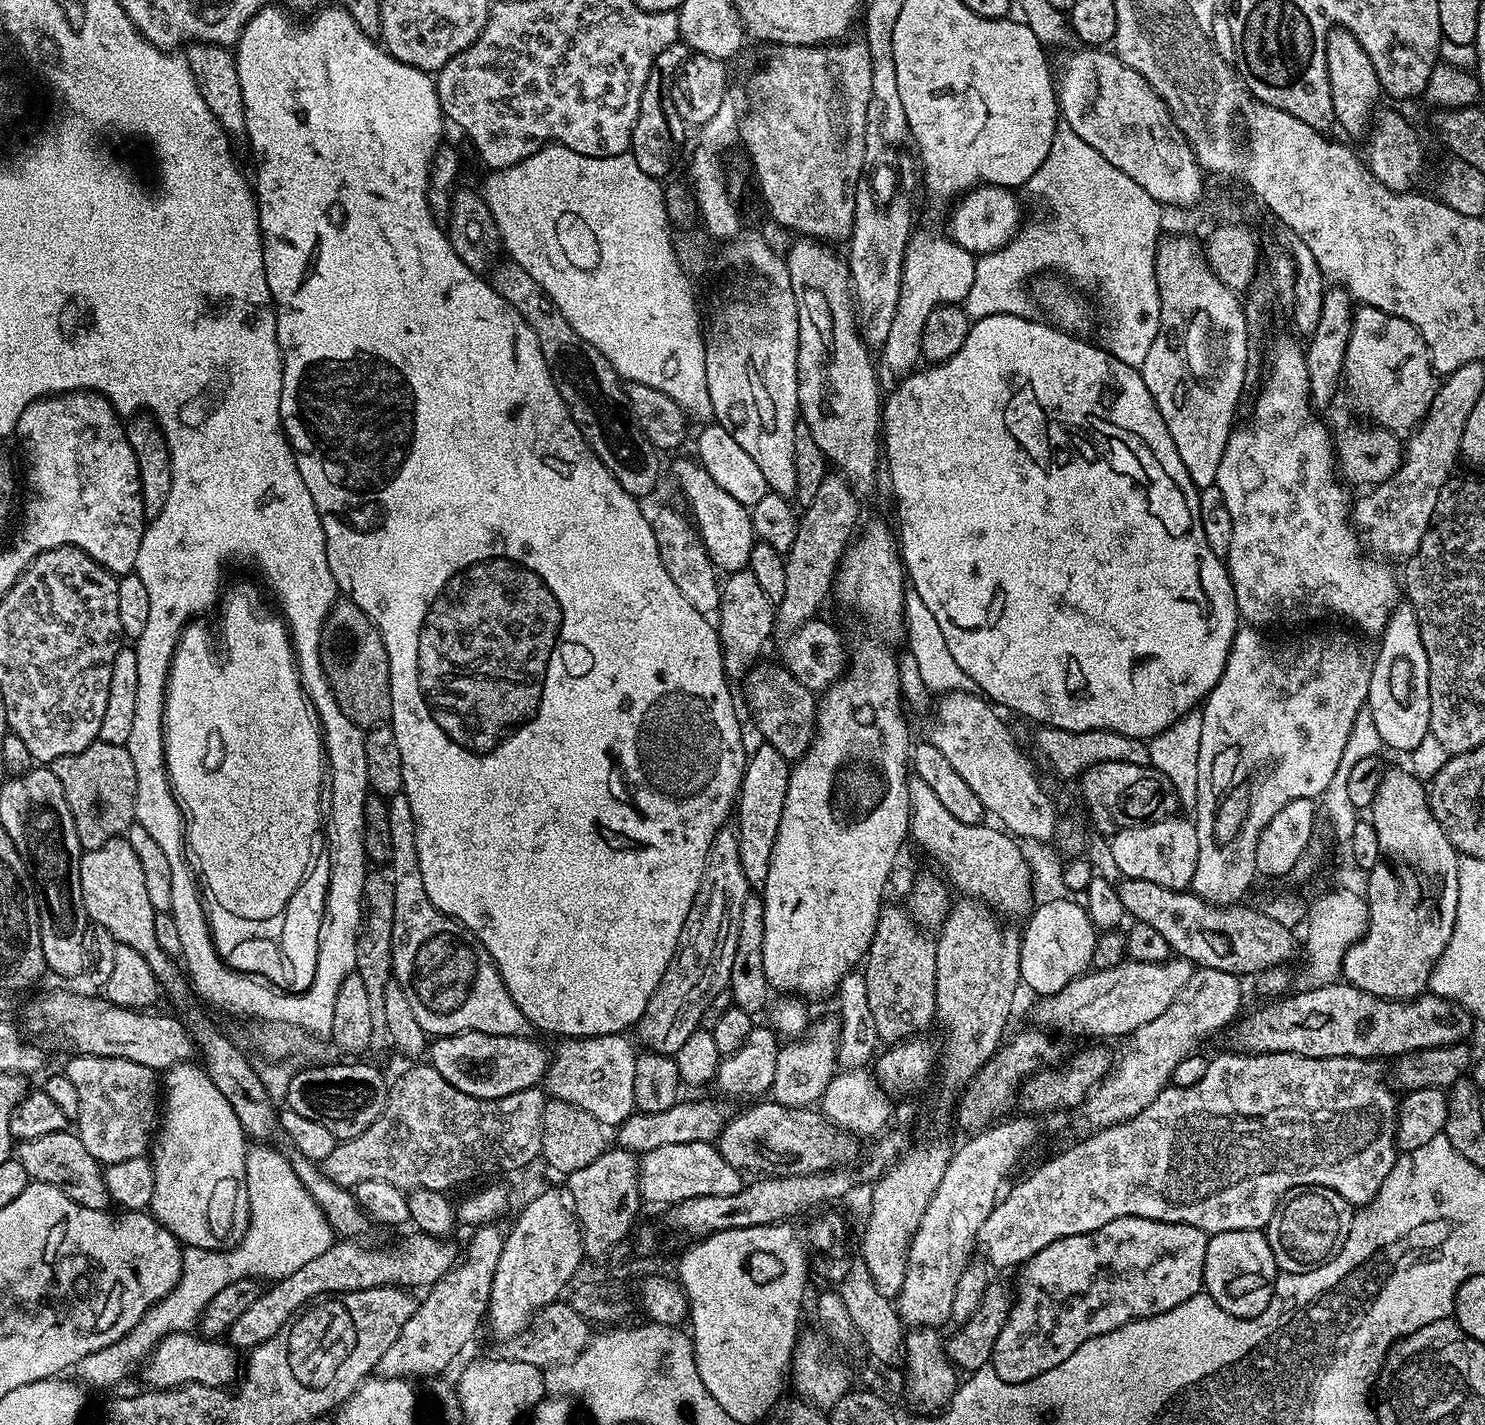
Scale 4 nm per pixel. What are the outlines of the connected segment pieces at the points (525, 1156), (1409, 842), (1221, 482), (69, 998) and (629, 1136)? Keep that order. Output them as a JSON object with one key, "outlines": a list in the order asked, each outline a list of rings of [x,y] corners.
{"outlines":[[[[416,1062],[413,1068],[408,1068],[401,1074],[400,1080],[391,1081],[388,1089],[388,1097],[384,1103],[382,1114],[376,1121],[372,1123],[366,1130],[362,1130],[362,1134],[358,1134],[349,1140],[339,1141],[334,1150],[330,1150],[330,1154],[322,1162],[322,1171],[330,1182],[334,1182],[339,1188],[355,1190],[362,1182],[390,1182],[395,1188],[401,1190],[411,1190],[415,1188],[425,1188],[441,1193],[447,1193],[447,1188],[456,1188],[459,1184],[468,1184],[471,1180],[476,1180],[479,1176],[492,1176],[495,1172],[512,1172],[515,1168],[524,1168],[532,1159],[539,1157],[540,1147],[542,1146],[542,1114],[546,1101],[546,1092],[543,1087],[527,1088],[526,1090],[518,1090],[518,1094],[506,1094],[506,1098],[494,1098],[493,1100],[483,1100],[482,1098],[474,1098],[470,1094],[462,1094],[462,1090],[458,1090],[454,1086],[450,1086],[450,1082],[446,1082],[446,1078],[442,1078],[442,1074],[438,1074],[438,1070],[434,1070],[431,1063]]],[[[1385,771],[1384,781],[1378,786],[1378,794],[1374,798],[1370,809],[1370,821],[1377,832],[1377,842],[1380,847],[1380,857],[1376,865],[1370,871],[1372,877],[1372,893],[1367,893],[1368,903],[1368,930],[1355,944],[1350,945],[1343,951],[1343,979],[1353,985],[1353,987],[1363,992],[1369,992],[1375,996],[1381,996],[1387,1000],[1410,1000],[1414,996],[1419,996],[1429,987],[1430,973],[1437,967],[1440,955],[1446,950],[1446,946],[1452,937],[1452,931],[1456,925],[1456,911],[1458,910],[1458,874],[1460,873],[1461,857],[1456,848],[1448,840],[1443,823],[1434,813],[1428,809],[1428,796],[1424,793],[1424,788],[1412,776],[1407,776],[1404,772]]],[[[1280,340],[1273,346],[1268,373],[1252,408],[1252,421],[1241,428],[1240,425],[1233,427],[1218,462],[1214,488],[1220,491],[1232,523],[1226,563],[1236,591],[1236,604],[1241,617],[1252,626],[1296,620],[1300,612],[1309,612],[1312,616],[1329,612],[1360,628],[1383,630],[1401,603],[1402,584],[1386,565],[1367,560],[1360,553],[1358,532],[1350,523],[1350,500],[1348,504],[1343,486],[1336,481],[1338,461],[1334,436],[1315,416],[1304,354],[1305,349],[1292,340]]],[[[48,992],[37,1000],[32,1000],[24,1008],[23,1027],[32,1032],[45,1032],[56,1040],[61,1040],[73,1053],[82,1056],[109,1056],[110,1058],[126,1058],[130,1062],[138,1062],[153,1070],[167,1070],[175,1064],[191,1061],[194,1056],[192,1037],[179,1019],[172,1016],[151,1016],[148,1010],[120,1008],[117,1004],[108,1003],[107,999],[95,1000],[92,996],[83,996],[80,992]]],[[[681,1099],[670,1110],[661,1112],[641,1112],[623,1120],[615,1129],[615,1143],[628,1152],[643,1154],[658,1150],[658,1146],[674,1146],[674,1142],[712,1142],[719,1137],[721,1130],[730,1119],[730,1111],[716,1100]]]]}

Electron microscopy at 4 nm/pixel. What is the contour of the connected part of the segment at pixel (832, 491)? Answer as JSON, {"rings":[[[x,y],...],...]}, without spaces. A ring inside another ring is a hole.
{"rings":[[[824,475],[822,486],[818,486],[818,494],[814,494],[814,502],[806,505],[803,509],[804,516],[802,512],[799,517],[794,546],[787,552],[784,560],[786,592],[775,609],[779,629],[782,627],[786,632],[793,631],[819,613],[816,611],[819,610],[824,595],[827,592],[829,595],[830,592],[830,573],[833,571],[834,561],[849,543],[848,534],[856,518],[856,503],[858,498],[843,475]]]}

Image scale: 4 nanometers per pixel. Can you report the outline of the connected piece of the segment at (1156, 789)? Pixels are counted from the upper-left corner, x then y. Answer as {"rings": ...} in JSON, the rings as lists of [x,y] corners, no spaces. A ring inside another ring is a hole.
{"rings":[[[1104,758],[1087,765],[1078,783],[1084,791],[1084,804],[1097,830],[1107,834],[1149,821],[1165,820],[1178,808],[1174,786],[1152,766],[1131,764],[1119,758]]]}

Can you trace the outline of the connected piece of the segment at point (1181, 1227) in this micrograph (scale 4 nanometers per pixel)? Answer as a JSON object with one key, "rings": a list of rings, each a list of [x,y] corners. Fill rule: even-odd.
{"rings":[[[1123,1216],[1114,1218],[1114,1222],[1106,1222],[1106,1226],[1093,1232],[1063,1236],[1061,1240],[1050,1242],[1050,1246],[1035,1252],[1019,1269],[1008,1321],[998,1334],[998,1342],[994,1342],[990,1367],[1002,1382],[1021,1384],[1033,1380],[1040,1372],[1066,1362],[1066,1358],[1090,1338],[1121,1328],[1132,1320],[1174,1310],[1174,1306],[1190,1297],[1201,1295],[1208,1237],[1209,1233],[1198,1226]]]}

